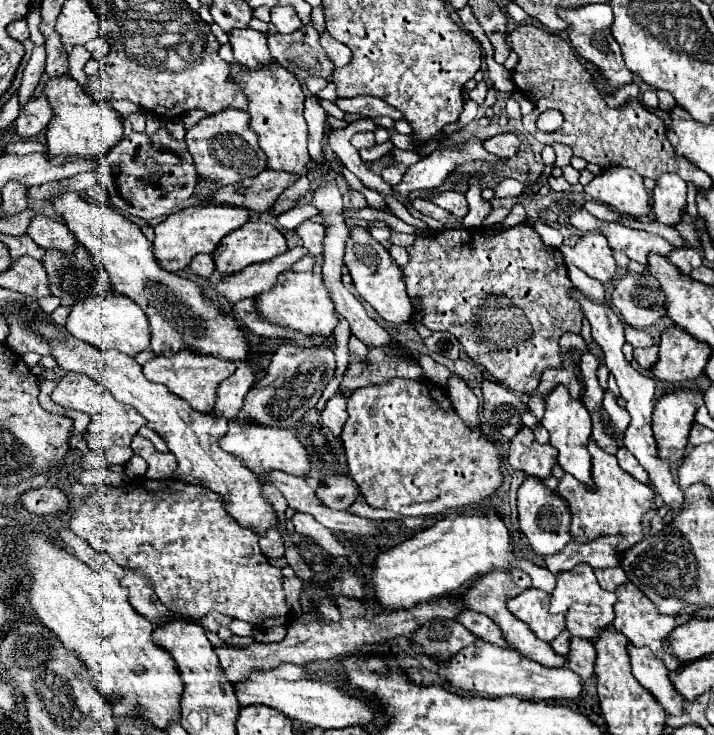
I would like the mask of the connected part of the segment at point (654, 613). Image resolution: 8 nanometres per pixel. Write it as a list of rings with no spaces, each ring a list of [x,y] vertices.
[[[632,582],[618,586],[616,596],[618,596],[618,602],[616,602],[616,608],[614,608],[616,610],[616,618],[614,618],[612,626],[618,632],[622,632],[630,640],[630,644],[634,644],[638,648],[642,648],[642,646],[650,648],[660,660],[664,660],[664,664],[666,664],[668,670],[678,670],[682,666],[682,662],[676,660],[672,656],[672,652],[668,650],[668,646],[666,646],[666,638],[672,632],[672,628],[676,626],[676,620],[670,618],[670,616],[660,614],[658,608],[656,608],[656,604],[652,604],[642,592],[638,592],[638,588]]]

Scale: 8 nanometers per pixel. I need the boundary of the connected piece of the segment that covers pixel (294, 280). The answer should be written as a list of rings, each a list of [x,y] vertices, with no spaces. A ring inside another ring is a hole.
[[[284,272],[278,276],[278,284],[270,288],[270,292],[264,292],[258,296],[258,312],[268,322],[276,322],[294,330],[300,330],[304,334],[316,334],[316,336],[334,336],[334,328],[340,320],[340,314],[334,308],[334,302],[330,300],[328,288],[322,282],[322,276],[316,272]]]

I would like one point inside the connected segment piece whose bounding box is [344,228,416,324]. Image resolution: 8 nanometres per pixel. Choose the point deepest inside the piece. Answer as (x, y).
(378, 280)

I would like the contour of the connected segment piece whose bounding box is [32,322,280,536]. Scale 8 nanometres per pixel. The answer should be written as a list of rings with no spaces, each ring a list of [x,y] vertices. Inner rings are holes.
[[[36,322],[32,328],[44,338],[62,338],[52,340],[52,356],[56,358],[60,368],[64,368],[66,372],[80,372],[98,380],[114,394],[118,402],[134,406],[146,418],[146,426],[162,436],[168,450],[178,460],[178,468],[172,476],[174,480],[200,484],[210,488],[212,492],[218,492],[224,498],[226,512],[230,512],[230,516],[234,516],[234,520],[238,520],[238,524],[242,524],[244,528],[254,528],[254,532],[258,532],[260,536],[264,536],[268,528],[280,530],[276,510],[262,494],[264,484],[260,482],[260,478],[250,468],[246,468],[246,464],[242,464],[238,456],[230,456],[230,452],[224,452],[218,444],[220,438],[228,432],[228,420],[224,416],[194,412],[190,404],[186,404],[186,400],[174,396],[166,386],[148,382],[142,374],[142,366],[134,358],[118,350],[104,352],[100,348],[94,348],[92,344],[70,336],[64,326]]]

